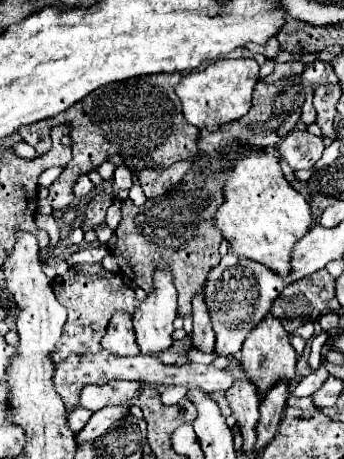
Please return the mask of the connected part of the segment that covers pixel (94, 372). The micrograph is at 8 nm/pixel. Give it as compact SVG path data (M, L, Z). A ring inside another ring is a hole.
M100 351L96 355L88 353L88 355L70 355L64 361L56 363L56 373L54 373L54 385L56 391L60 393L66 411L72 411L78 405L78 395L82 391L84 385L88 383L98 383L104 385L108 381L114 379L126 379L126 381L140 381L140 383L158 383L158 385L180 385L180 387L198 387L206 393L214 393L214 391L226 391L232 385L232 377L222 371L222 369L214 369L212 365L198 365L198 363L190 363L190 365L166 365L162 363L158 357L144 357L144 355L136 355L136 357L116 357L108 351Z

